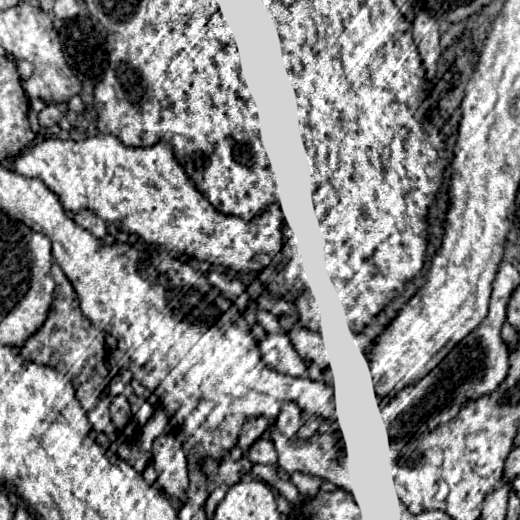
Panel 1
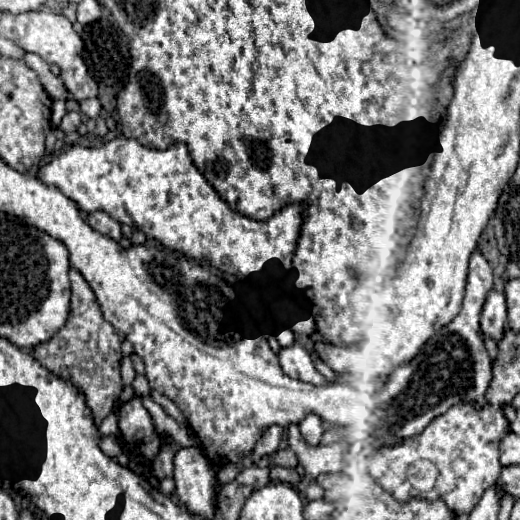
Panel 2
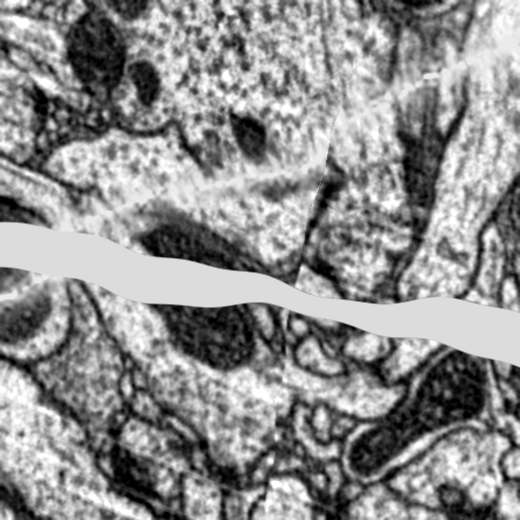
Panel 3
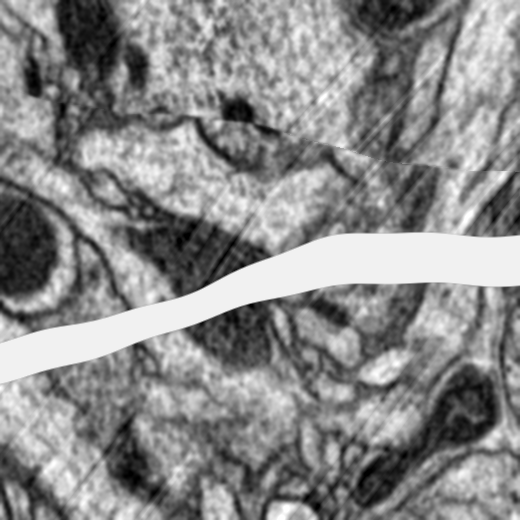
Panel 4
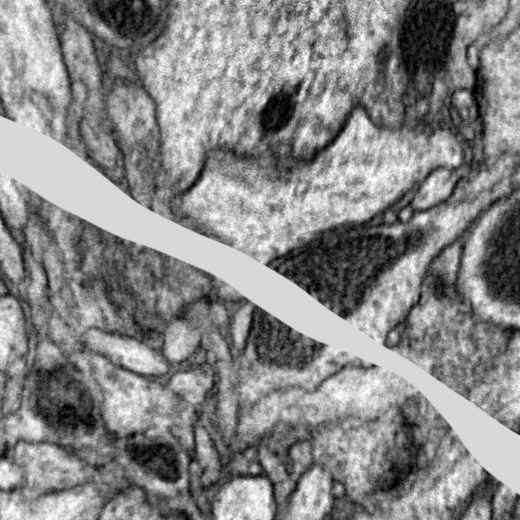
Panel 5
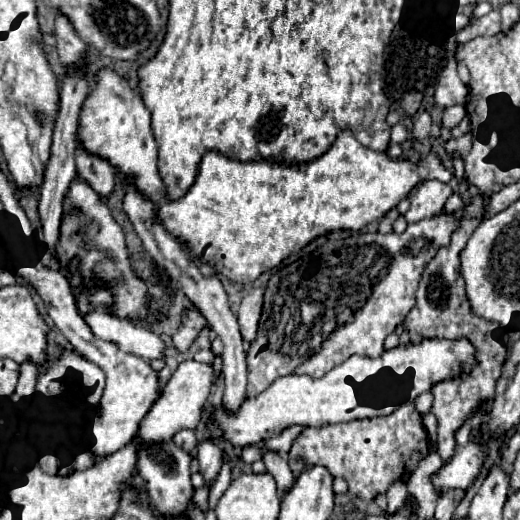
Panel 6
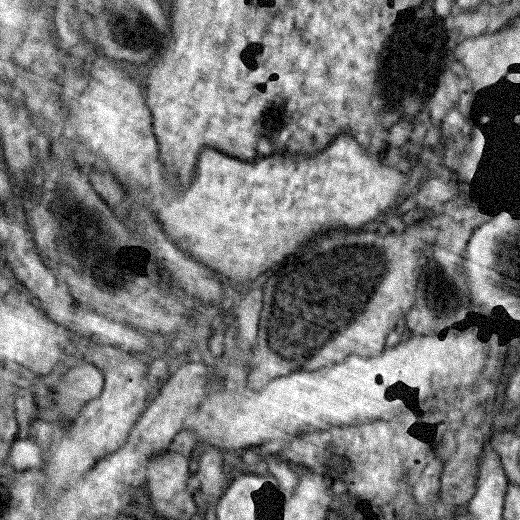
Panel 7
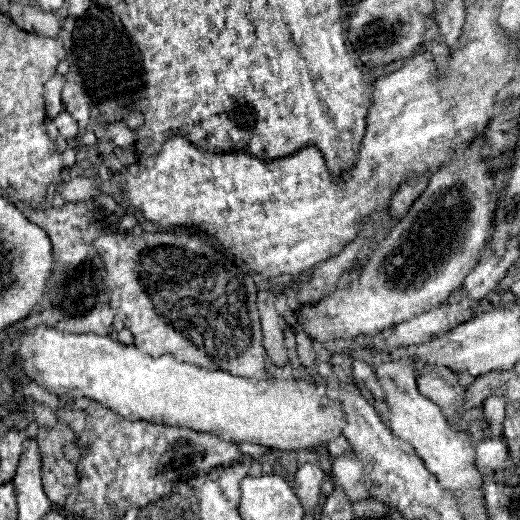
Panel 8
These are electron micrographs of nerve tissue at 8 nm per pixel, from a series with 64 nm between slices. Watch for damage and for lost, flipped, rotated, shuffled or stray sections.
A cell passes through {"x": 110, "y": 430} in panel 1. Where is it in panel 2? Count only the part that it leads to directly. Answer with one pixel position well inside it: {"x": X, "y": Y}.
{"x": 109, "y": 428}

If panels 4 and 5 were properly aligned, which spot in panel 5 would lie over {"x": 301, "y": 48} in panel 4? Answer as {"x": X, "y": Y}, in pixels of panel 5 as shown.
{"x": 211, "y": 47}

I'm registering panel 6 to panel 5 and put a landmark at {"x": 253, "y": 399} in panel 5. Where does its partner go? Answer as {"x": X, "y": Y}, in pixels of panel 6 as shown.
{"x": 258, "y": 392}

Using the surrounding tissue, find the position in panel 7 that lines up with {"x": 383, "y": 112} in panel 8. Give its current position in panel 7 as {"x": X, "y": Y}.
{"x": 136, "y": 112}

